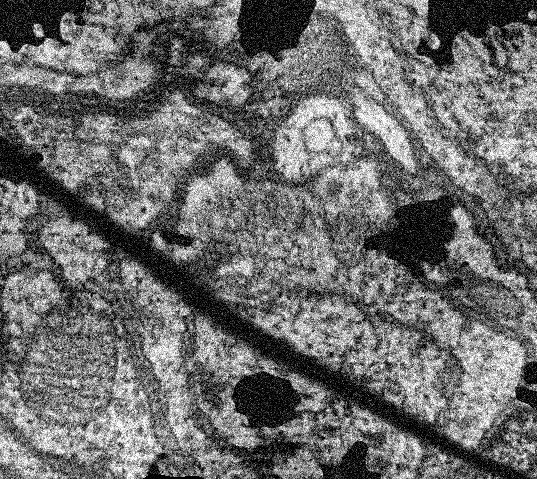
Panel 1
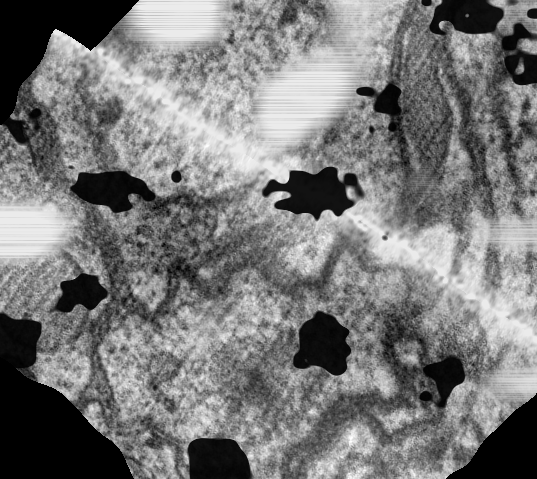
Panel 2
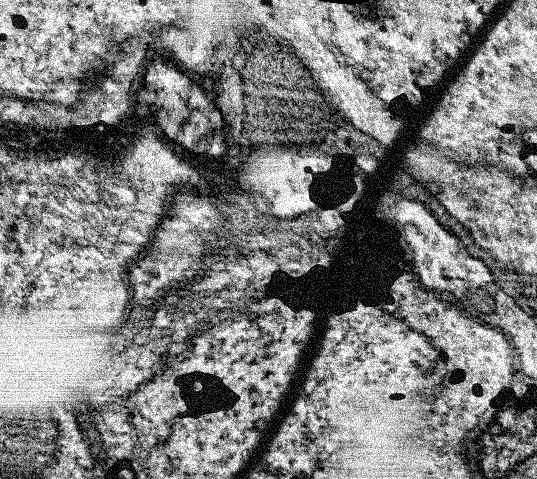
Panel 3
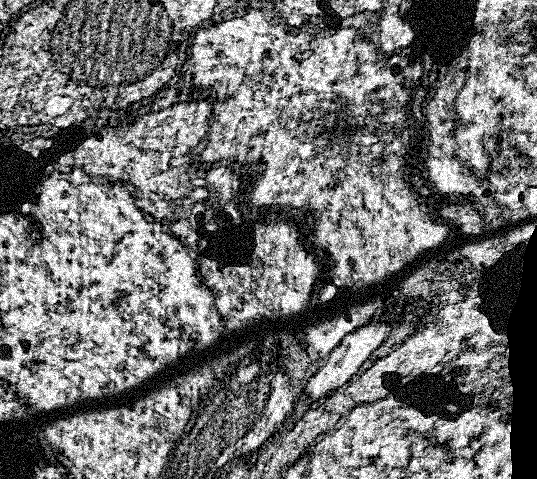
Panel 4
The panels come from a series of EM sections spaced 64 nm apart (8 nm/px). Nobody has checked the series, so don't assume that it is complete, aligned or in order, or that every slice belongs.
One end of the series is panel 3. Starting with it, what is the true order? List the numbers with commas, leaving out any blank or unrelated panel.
3, 1, 4, 2

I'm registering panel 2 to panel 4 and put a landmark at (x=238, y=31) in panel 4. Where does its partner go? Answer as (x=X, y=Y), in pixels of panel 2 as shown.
(x=119, y=379)

